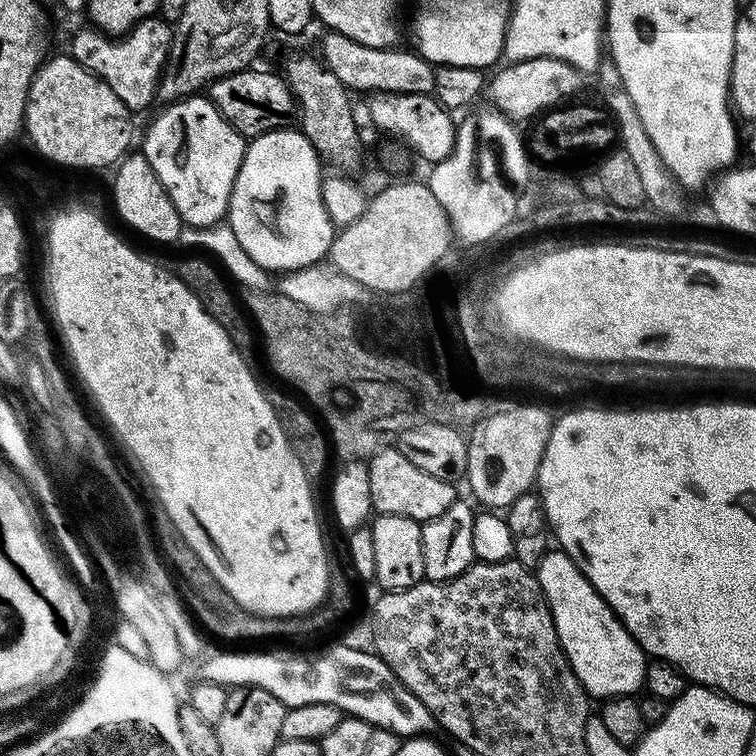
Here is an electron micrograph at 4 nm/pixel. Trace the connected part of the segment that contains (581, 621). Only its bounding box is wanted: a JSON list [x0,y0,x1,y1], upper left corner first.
[538,550,646,698]

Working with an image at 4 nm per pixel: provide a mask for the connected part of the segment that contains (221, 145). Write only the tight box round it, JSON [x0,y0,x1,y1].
[142,94,245,229]

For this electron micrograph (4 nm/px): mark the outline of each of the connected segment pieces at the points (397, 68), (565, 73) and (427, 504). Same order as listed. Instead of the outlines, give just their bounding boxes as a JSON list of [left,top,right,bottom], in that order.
[[320,30,436,94],[486,58,582,122],[367,447,458,522]]

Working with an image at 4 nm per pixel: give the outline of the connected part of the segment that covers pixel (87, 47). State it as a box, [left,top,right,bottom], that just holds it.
[72,18,173,114]

